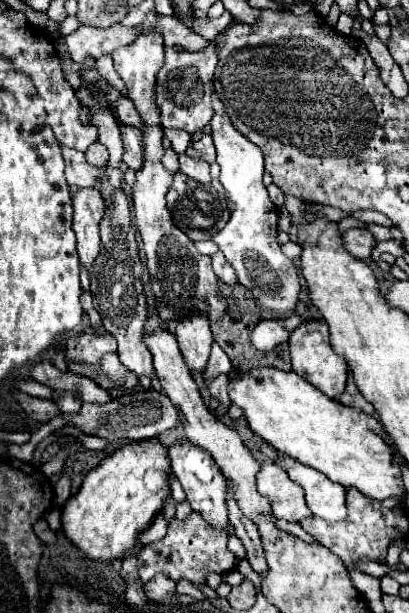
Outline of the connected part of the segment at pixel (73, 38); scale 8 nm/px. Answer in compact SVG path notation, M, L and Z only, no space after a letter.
M112 25L108 29L96 29L96 27L80 27L76 33L62 37L72 61L84 63L84 59L90 55L94 59L116 51L118 47L134 43L134 39L142 33L142 25L138 27L124 27L124 25Z

